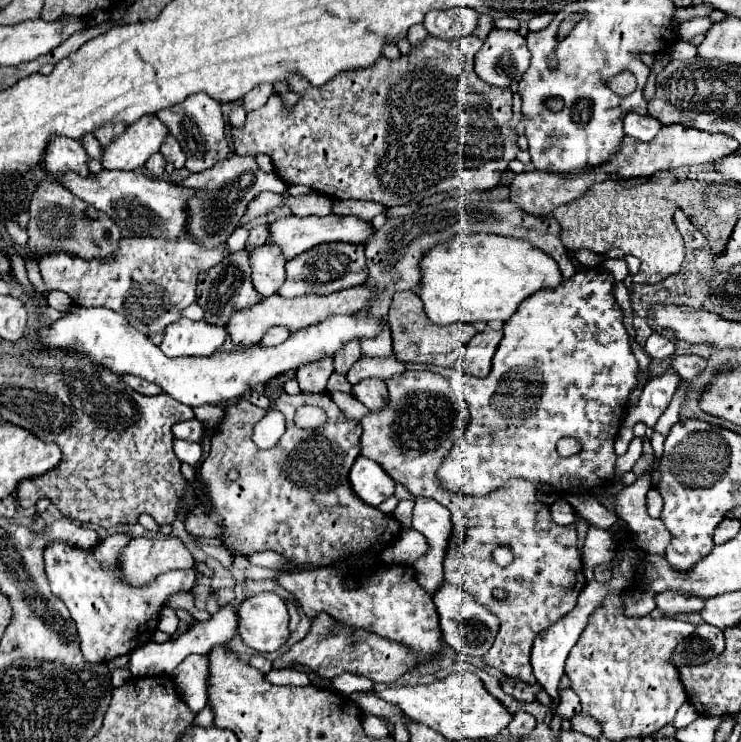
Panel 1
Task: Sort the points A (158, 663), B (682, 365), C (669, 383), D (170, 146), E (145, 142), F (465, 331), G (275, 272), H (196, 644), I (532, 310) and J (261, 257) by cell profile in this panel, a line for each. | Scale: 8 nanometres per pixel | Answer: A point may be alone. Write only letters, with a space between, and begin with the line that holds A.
A H
B
C
D
E
F
G J
I

